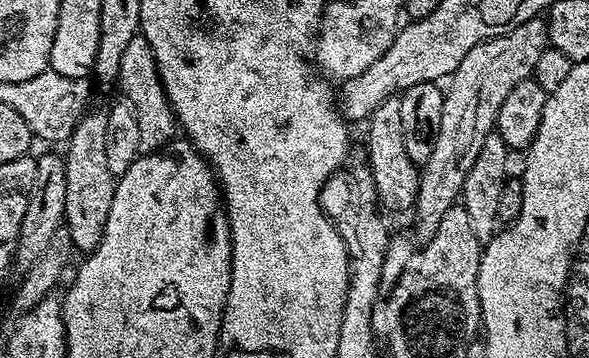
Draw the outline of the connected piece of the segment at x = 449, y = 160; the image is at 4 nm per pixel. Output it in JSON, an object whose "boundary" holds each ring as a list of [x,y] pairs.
{"boundary":[[[536,18],[521,22],[521,26],[509,30],[503,36],[494,36],[491,40],[473,46],[473,50],[469,50],[469,54],[461,58],[461,66],[457,66],[457,70],[449,77],[451,89],[447,88],[443,93],[441,126],[437,131],[433,152],[429,160],[421,165],[419,189],[413,209],[415,232],[420,236],[420,241],[426,242],[429,238],[433,238],[433,234],[437,234],[437,226],[441,226],[441,218],[445,218],[445,214],[449,214],[449,210],[460,203],[465,177],[469,175],[473,162],[477,162],[477,154],[481,154],[481,146],[485,138],[489,138],[496,131],[498,111],[504,105],[505,98],[512,93],[513,86],[523,79],[532,78],[537,66],[537,58],[541,58],[547,47],[549,41],[546,19]]]}

